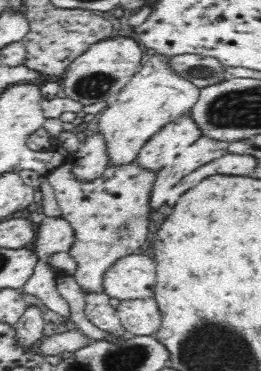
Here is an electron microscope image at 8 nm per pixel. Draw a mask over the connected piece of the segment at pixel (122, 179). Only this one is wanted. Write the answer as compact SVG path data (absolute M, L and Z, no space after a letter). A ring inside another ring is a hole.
M70 159L55 167L45 177L53 187L61 217L70 222L75 238L69 255L76 262L73 274L84 293L104 292L103 276L119 259L133 254L145 244L151 191L158 172L145 169L137 163L109 165L105 173L93 182L82 182L73 175Z

